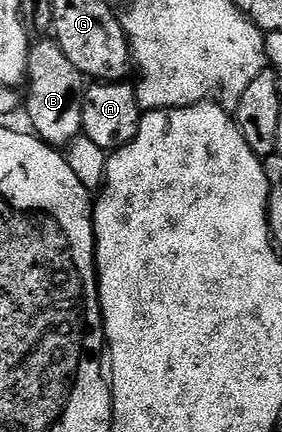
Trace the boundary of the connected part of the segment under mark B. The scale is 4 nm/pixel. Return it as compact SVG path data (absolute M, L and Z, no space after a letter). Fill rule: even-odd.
M46 37L34 42L31 47L29 59L27 60L27 88L29 87L28 93L25 93L25 108L27 109L30 118L33 120L33 127L35 129L35 135L42 138L44 142L49 145L56 147L65 147L68 146L71 142L74 141L77 137L80 136L83 128L83 96L87 90L87 81L83 76L83 73L77 71L73 63L66 58L65 53L62 51L59 43L52 38Z

